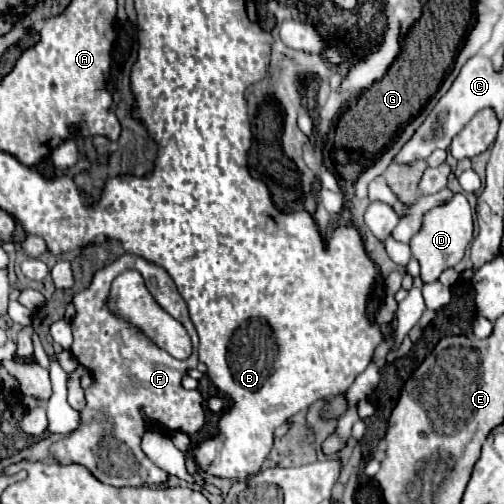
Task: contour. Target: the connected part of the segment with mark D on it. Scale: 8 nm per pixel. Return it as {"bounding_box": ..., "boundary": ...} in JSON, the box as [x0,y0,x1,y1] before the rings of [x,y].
{"bounding_box":[409,194,473,282],"boundary":[[[455,194],[451,200],[431,208],[423,216],[421,230],[409,242],[413,256],[421,264],[423,282],[433,282],[439,278],[439,274],[445,268],[455,266],[463,258],[467,244],[471,242],[471,236],[473,236],[473,216],[471,216],[471,206],[463,194]]]}

